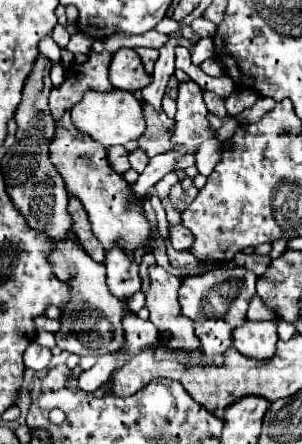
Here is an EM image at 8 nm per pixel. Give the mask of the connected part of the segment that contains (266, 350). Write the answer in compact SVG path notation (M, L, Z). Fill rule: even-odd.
M244 320L242 326L234 330L234 348L246 356L268 360L276 350L276 324L270 320Z

